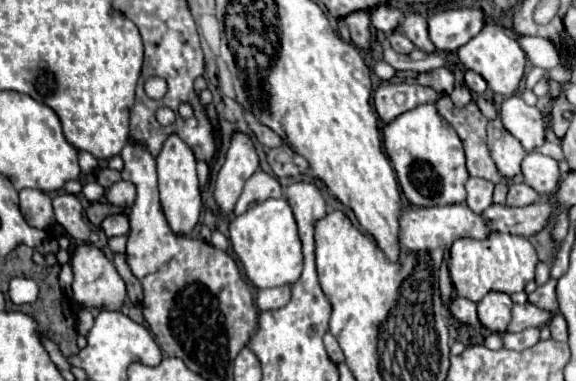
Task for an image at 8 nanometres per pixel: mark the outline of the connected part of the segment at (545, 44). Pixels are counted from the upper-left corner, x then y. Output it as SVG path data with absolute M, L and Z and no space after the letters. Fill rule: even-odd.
M504 26L504 30L508 30L508 34L512 34L512 38L516 38L518 46L524 50L524 54L528 56L528 60L534 66L540 66L544 70L552 70L560 64L560 54L556 52L556 48L550 40L536 38L536 36L520 36L508 26Z

